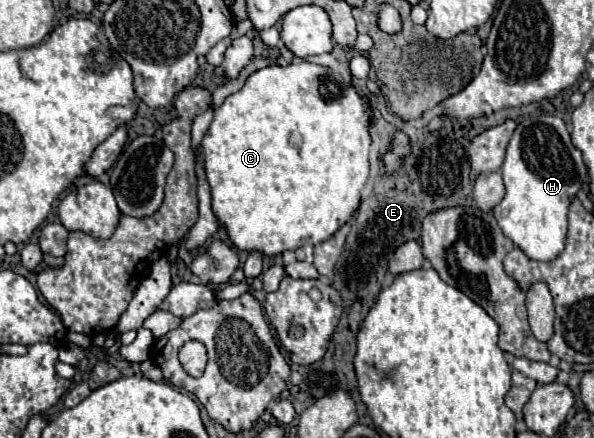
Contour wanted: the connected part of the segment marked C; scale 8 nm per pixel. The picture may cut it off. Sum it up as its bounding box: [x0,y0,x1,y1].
[203,62,371,256]

